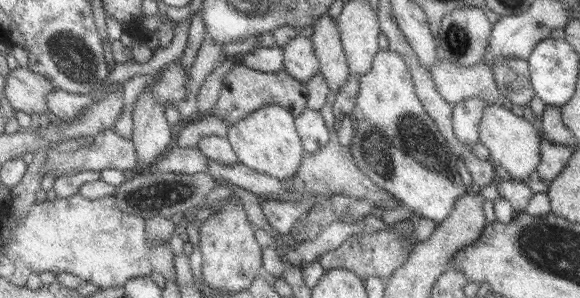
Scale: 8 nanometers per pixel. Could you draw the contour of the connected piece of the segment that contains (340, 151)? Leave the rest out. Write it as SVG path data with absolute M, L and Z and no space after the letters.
M331 131L329 140L323 148L313 153L304 153L302 161L298 164L298 171L291 177L289 192L319 196L343 195L355 200L367 200L368 204L372 205L371 214L375 210L381 214L385 209L395 208L398 205L397 202L387 192L372 185L355 165L350 151L339 145L335 136L335 131Z

